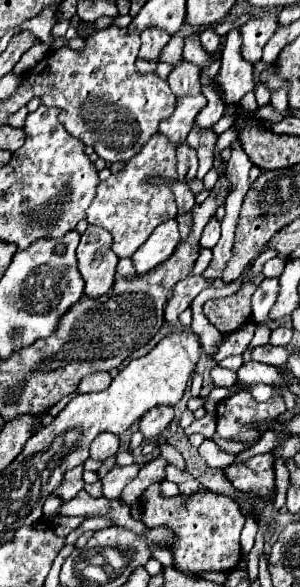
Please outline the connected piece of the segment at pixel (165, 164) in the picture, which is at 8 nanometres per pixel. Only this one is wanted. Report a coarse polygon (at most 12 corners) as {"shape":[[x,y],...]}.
{"shape":[[156,132],[100,182],[86,222],[130,258],[176,218],[176,146]]}

